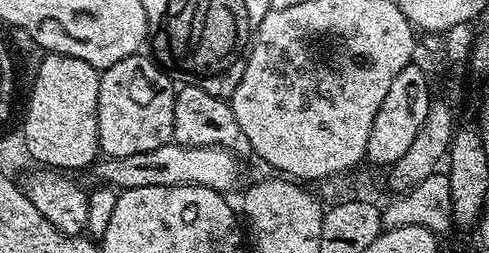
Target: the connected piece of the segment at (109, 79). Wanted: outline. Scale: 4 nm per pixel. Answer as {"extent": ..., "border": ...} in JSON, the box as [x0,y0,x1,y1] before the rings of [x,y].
{"extent":[97,54,174,157],"border":[[[148,54],[123,57],[123,61],[104,68],[100,77],[97,145],[102,156],[131,157],[131,153],[147,153],[173,139],[174,80]]]}

